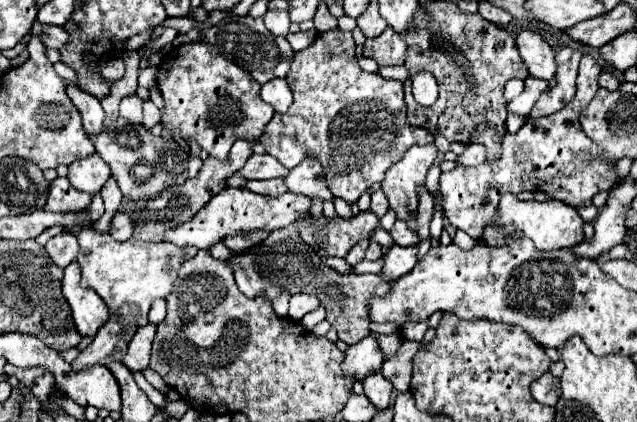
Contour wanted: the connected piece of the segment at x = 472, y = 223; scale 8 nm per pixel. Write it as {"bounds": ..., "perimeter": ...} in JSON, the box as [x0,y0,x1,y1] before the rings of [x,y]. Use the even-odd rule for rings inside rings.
{"bounds":[441,56,619,240],"perimeter":[[[583,56],[579,64],[577,76],[577,94],[571,104],[563,110],[527,120],[519,132],[505,136],[503,156],[497,164],[479,164],[473,168],[453,168],[451,172],[441,174],[441,190],[445,200],[445,214],[449,222],[467,232],[471,238],[479,240],[483,236],[483,228],[491,224],[497,216],[497,206],[501,194],[519,194],[523,190],[529,192],[545,192],[547,196],[561,200],[571,206],[591,206],[591,200],[601,190],[611,190],[619,180],[615,172],[615,164],[602,159],[601,149],[585,136],[579,124],[581,102],[583,108],[593,100],[599,90],[597,78],[601,74],[601,66],[591,56]],[[591,154],[593,160],[589,166],[577,168],[573,166],[573,158],[577,155]]]}

